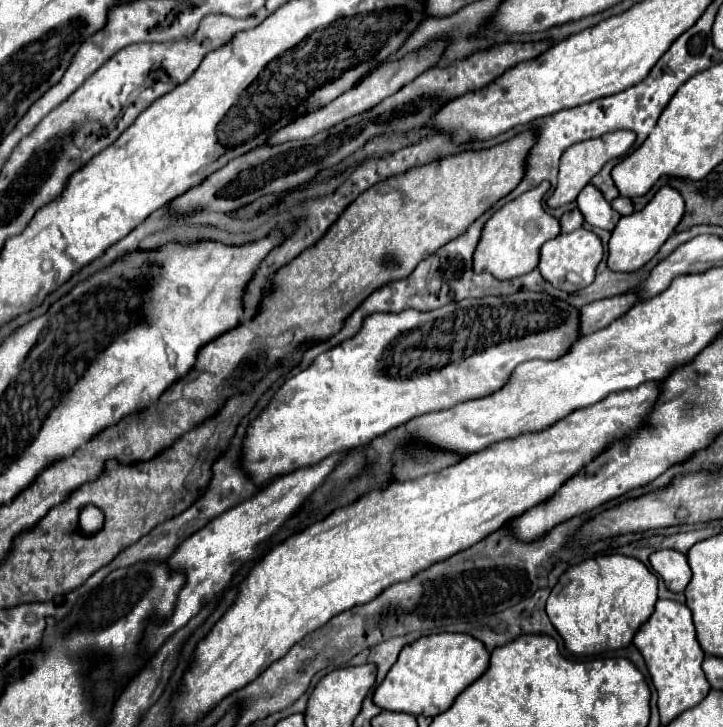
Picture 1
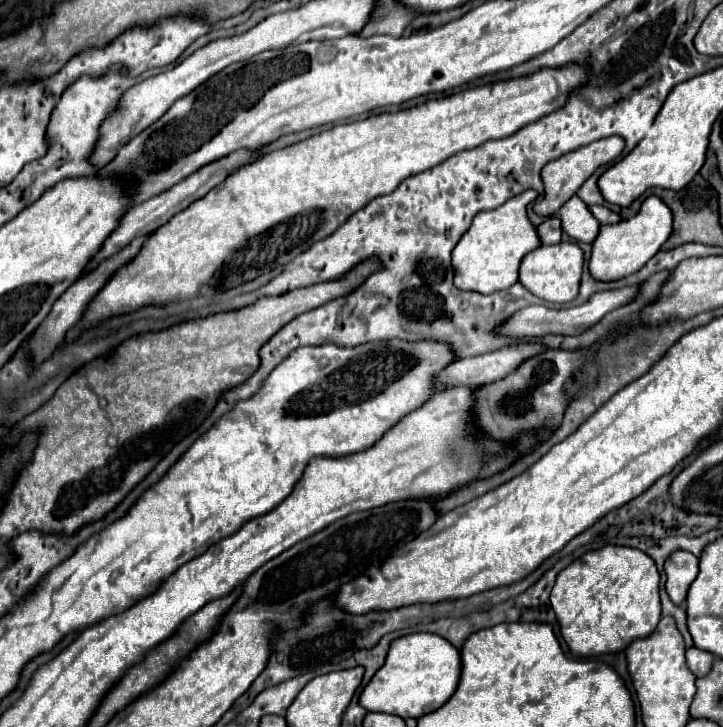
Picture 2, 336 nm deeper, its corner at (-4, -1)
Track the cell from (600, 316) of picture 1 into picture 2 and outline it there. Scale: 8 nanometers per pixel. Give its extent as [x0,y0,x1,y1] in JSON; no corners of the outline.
[434,343,544,391]

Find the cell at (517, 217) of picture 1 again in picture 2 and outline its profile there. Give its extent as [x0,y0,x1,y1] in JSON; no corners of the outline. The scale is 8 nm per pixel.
[452,189,540,295]

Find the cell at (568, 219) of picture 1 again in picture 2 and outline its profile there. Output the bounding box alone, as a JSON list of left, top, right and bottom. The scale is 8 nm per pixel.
[536,217,562,245]

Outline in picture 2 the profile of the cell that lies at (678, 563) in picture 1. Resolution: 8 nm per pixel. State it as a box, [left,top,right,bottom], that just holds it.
[664,551,698,605]

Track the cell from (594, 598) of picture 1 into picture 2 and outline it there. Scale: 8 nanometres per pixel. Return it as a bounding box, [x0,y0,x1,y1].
[550,545,660,657]

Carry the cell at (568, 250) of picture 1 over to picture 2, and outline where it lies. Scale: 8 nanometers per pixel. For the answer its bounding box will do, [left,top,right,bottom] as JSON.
[520,241,584,303]

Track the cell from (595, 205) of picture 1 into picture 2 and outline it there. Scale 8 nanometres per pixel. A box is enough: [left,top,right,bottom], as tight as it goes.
[558,197,600,243]

